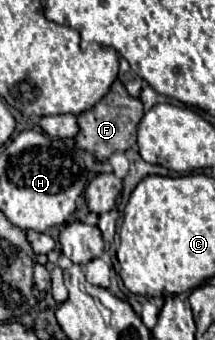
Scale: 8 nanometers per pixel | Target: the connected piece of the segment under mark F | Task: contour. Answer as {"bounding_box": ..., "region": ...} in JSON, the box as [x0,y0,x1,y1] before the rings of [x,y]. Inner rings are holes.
{"bounding_box":[75,81,143,161],"region":[[[115,81],[109,89],[109,93],[89,111],[79,115],[79,127],[81,133],[75,137],[77,147],[95,155],[99,161],[105,161],[115,151],[127,151],[137,141],[137,125],[143,117],[143,105],[137,97],[129,97],[127,89],[121,85],[121,81]]]}

